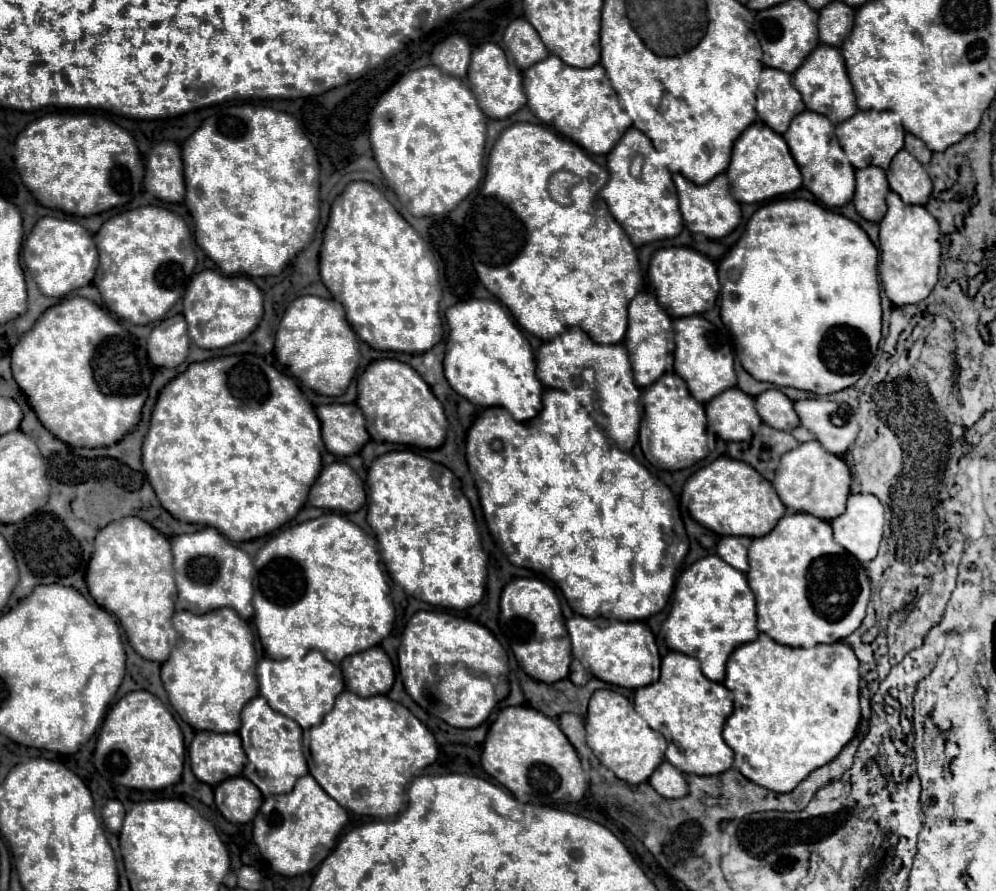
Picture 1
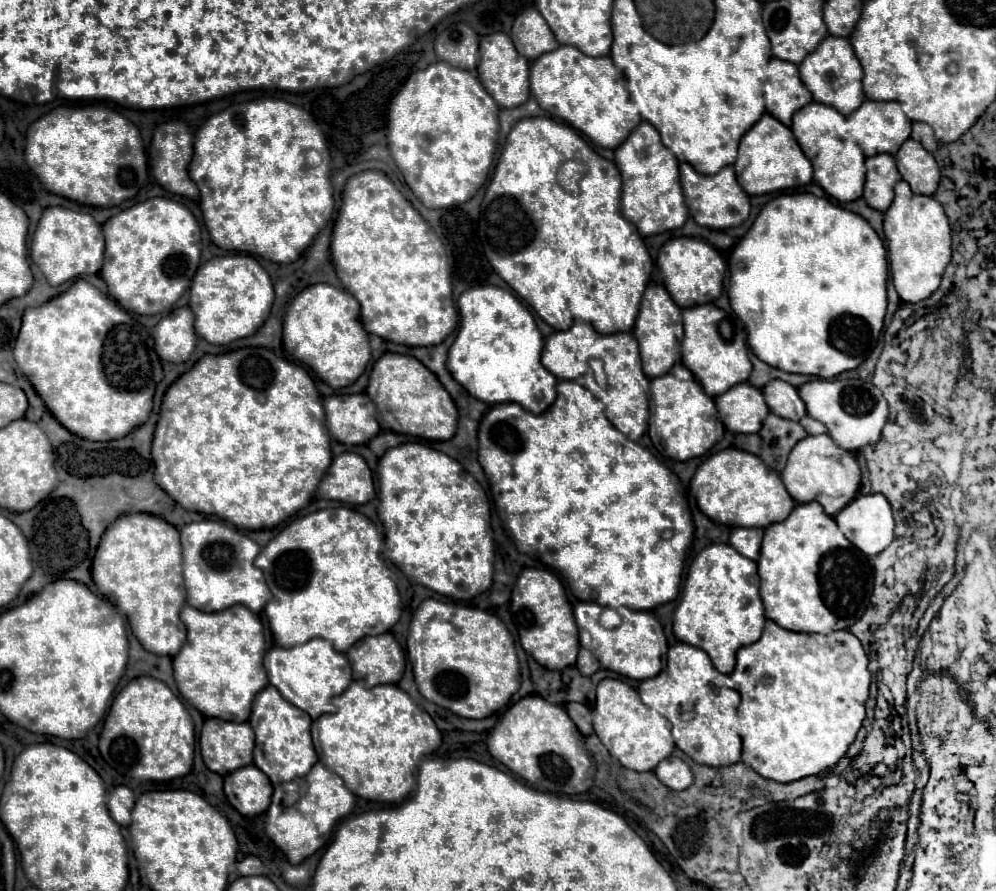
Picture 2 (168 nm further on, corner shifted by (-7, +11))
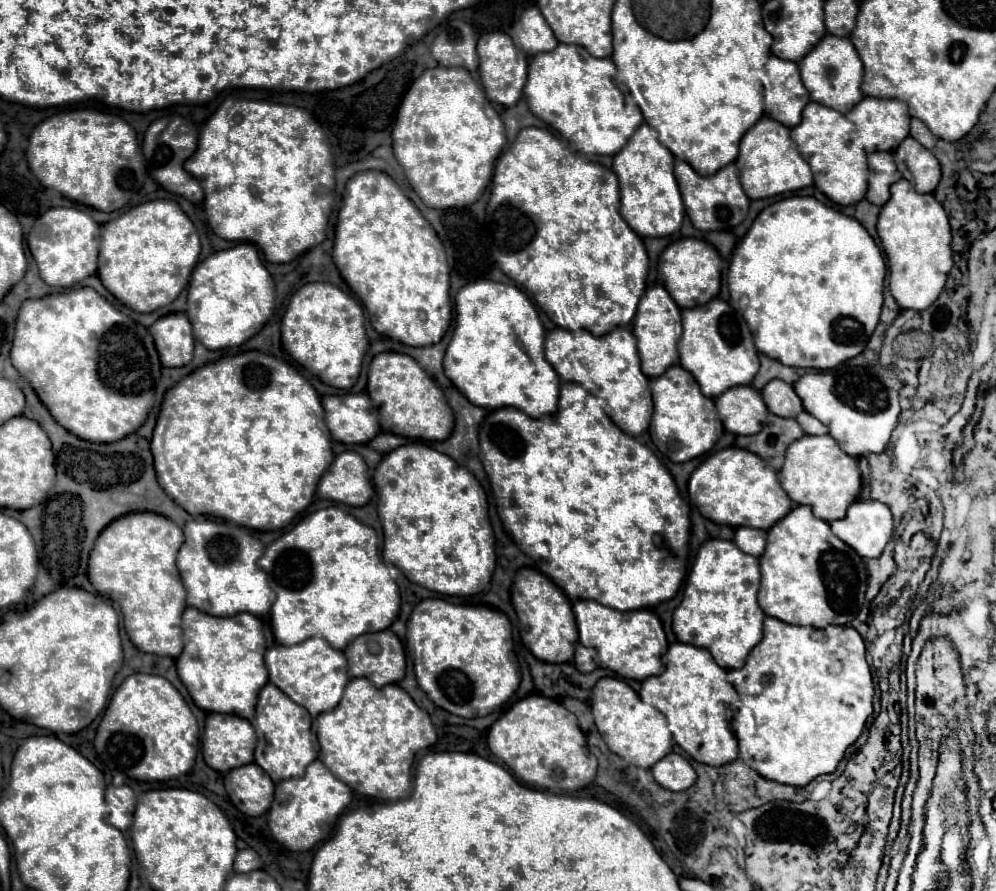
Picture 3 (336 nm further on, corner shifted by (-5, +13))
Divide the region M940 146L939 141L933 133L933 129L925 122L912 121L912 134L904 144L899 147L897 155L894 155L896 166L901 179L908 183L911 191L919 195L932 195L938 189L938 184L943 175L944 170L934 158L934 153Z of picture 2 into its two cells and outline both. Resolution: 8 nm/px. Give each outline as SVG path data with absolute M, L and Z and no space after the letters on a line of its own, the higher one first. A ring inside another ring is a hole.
M912 121L911 138L917 140L925 150L931 153L935 153L940 146L939 141L936 140L936 136L933 133L933 129L930 128L929 124L925 124L925 122Z
M910 137L899 147L894 158L901 179L909 184L914 194L934 196L944 172L934 153Z

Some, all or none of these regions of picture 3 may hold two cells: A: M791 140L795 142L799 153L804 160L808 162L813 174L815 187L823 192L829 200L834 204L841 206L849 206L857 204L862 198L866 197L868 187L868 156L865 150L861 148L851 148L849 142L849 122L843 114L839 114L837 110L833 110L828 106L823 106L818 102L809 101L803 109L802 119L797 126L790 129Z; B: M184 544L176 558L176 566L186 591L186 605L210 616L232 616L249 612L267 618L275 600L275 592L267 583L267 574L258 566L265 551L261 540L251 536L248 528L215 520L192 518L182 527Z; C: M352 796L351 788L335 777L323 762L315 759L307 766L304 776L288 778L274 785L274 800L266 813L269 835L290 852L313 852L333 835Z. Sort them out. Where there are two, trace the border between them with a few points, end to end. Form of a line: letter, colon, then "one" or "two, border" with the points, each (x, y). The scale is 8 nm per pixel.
A: one
B: one
C: one

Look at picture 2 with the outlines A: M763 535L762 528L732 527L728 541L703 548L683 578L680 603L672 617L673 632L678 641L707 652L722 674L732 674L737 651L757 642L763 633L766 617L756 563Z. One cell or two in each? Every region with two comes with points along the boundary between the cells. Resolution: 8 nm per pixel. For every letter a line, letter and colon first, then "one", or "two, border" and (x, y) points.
A: two, border (727, 542), (740, 553), (755, 561)

